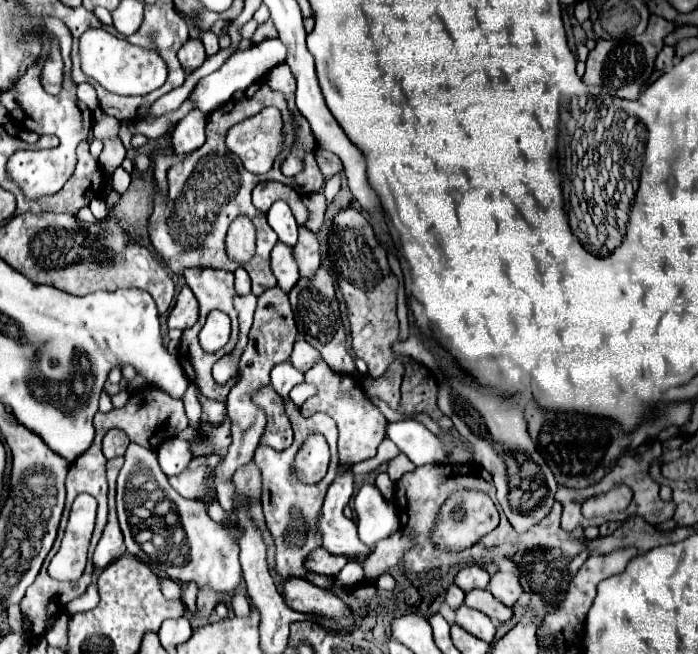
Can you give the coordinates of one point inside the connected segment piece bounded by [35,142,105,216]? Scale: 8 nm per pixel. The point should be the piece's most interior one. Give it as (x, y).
(78, 192)

